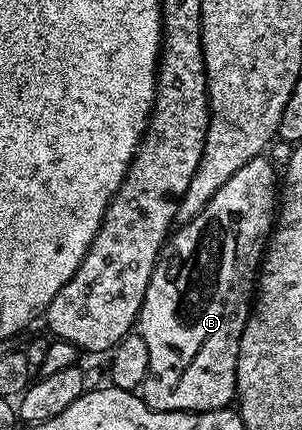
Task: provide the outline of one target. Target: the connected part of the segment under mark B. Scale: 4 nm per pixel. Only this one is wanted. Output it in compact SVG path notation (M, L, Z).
M264 155L256 156L251 158L251 162L247 162L247 166L235 170L235 174L231 174L231 178L227 178L224 186L215 190L211 202L207 202L207 206L203 206L203 210L199 210L199 214L195 218L191 218L191 222L180 225L170 235L157 265L153 267L139 317L139 331L143 342L147 342L147 354L149 355L149 369L145 375L145 380L141 383L139 395L144 400L145 405L152 408L154 412L206 412L216 408L227 408L234 403L237 395L239 342L243 338L243 330L249 320L251 305L255 299L255 273L261 267L267 241L275 227L275 213L279 208L279 172L273 169L271 161L265 159Z

